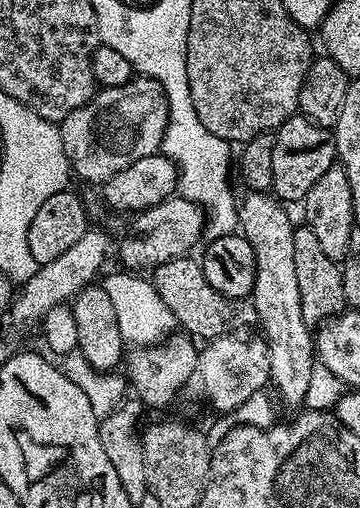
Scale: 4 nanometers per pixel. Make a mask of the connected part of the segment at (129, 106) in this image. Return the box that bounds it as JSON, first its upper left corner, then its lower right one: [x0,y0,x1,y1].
[62,75,170,183]

